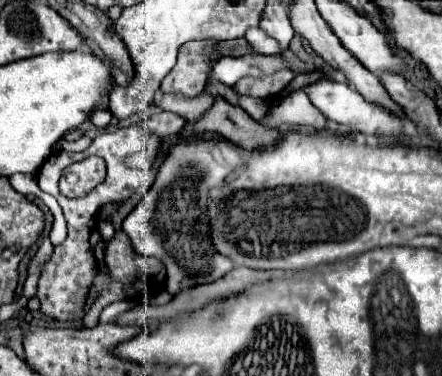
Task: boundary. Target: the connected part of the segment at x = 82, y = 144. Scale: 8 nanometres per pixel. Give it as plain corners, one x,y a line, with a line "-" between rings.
83,135
83,137
77,139
77,141
65,141
65,139
61,139
61,141
59,141
59,147
61,147
63,151
85,151
85,149
89,147
89,143
91,143
91,137

